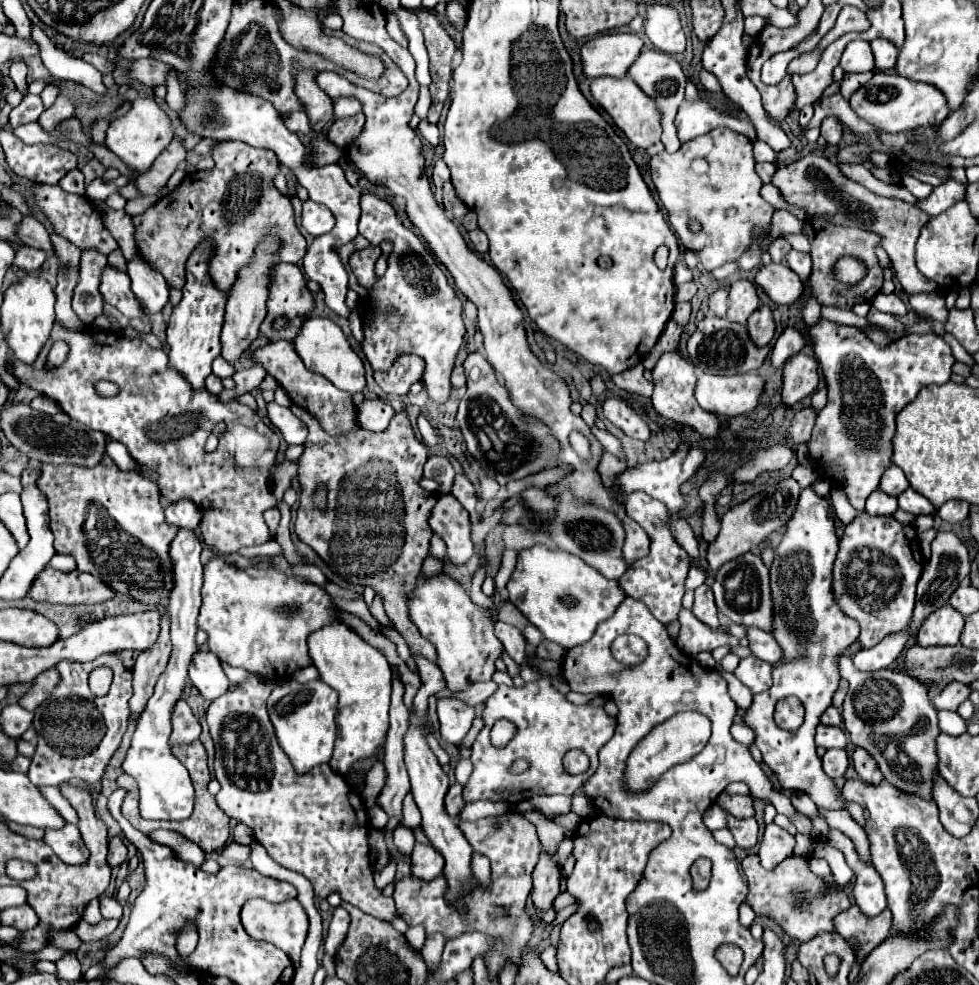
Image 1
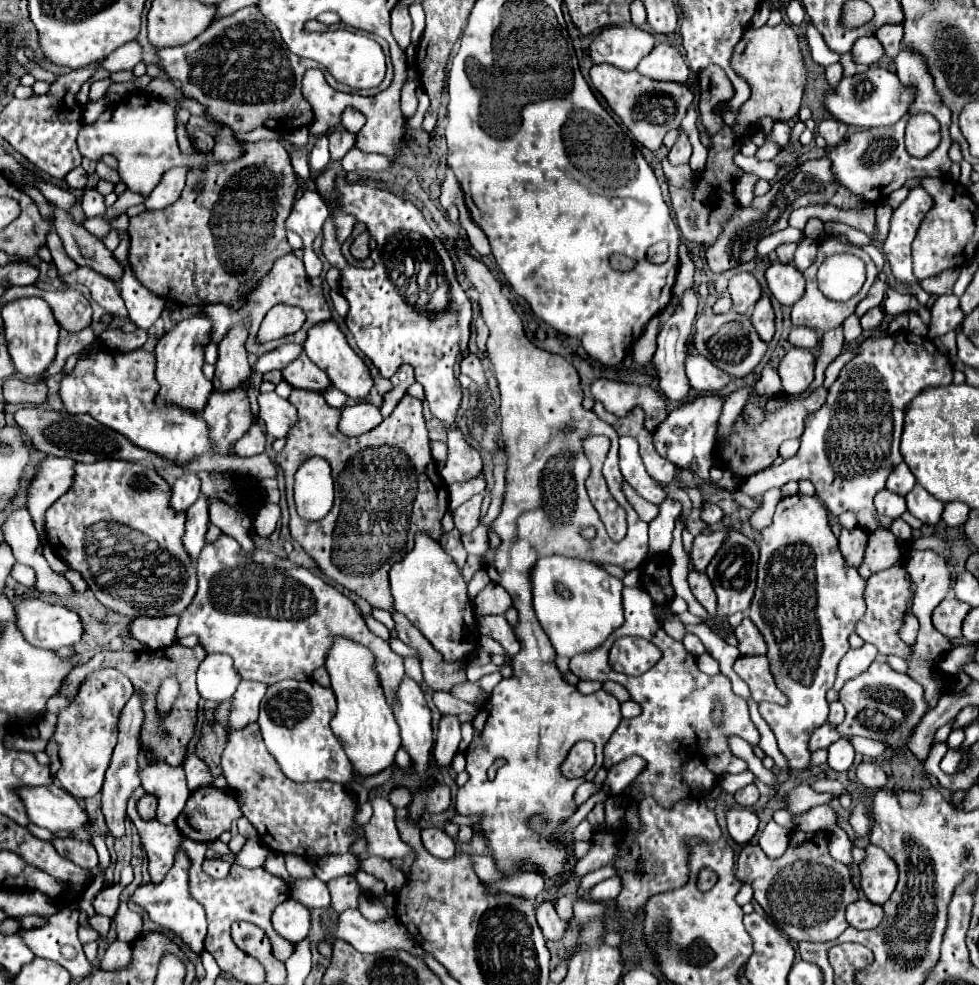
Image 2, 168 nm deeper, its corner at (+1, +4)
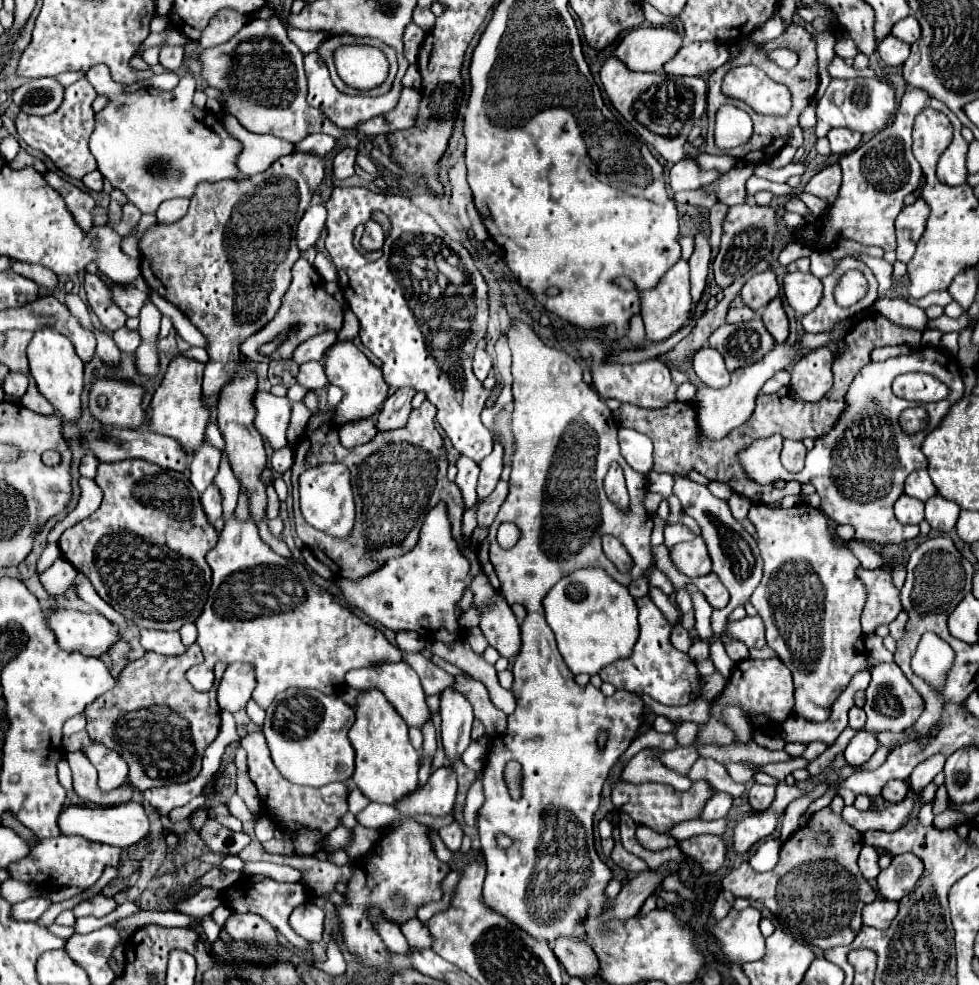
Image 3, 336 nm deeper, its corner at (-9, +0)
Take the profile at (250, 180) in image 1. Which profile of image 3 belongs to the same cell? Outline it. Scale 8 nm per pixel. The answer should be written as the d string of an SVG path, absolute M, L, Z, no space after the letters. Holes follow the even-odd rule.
M291 153L279 157L267 171L249 179L225 179L219 183L199 183L195 197L191 199L189 213L177 223L149 227L141 241L141 275L151 291L157 291L163 299L181 309L189 321L207 337L209 363L203 375L203 401L211 409L211 421L215 421L217 395L227 381L231 381L235 367L241 363L239 343L243 337L259 331L273 319L281 305L283 293L291 283L291 267L299 259L299 247L295 241L295 225L301 221L315 189L325 175L321 157L307 153Z

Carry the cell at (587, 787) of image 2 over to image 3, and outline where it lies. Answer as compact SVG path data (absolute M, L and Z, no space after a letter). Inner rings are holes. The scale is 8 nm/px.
M645 749L645 751L637 753L623 769L619 781L633 784L663 783L663 785L670 785L679 791L688 790L692 781L687 776L684 777L665 769L655 757L651 757L653 751L655 749Z

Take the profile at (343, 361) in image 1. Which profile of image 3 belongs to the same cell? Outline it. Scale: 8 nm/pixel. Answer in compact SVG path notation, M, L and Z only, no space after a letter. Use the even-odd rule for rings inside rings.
M337 341L335 345L331 345L325 353L325 373L329 377L331 385L337 385L343 389L343 399L337 405L337 413L335 413L335 423L343 425L347 421L359 421L359 419L367 419L373 417L377 413L377 409L383 405L383 401L387 399L387 383L383 381L381 369L375 367L355 345L353 341Z

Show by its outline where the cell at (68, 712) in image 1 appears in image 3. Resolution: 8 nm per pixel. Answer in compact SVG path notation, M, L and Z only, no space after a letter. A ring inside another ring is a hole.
M91 743L89 747L85 747L81 751L99 773L101 791L111 791L111 789L117 789L119 785L123 785L129 769L119 753L107 749L105 745L99 745L99 743Z

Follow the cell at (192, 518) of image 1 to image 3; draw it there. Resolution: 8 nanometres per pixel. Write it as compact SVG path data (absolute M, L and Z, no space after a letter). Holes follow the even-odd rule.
M203 443L203 447L195 453L193 463L189 467L189 471L191 471L189 481L193 483L193 487L197 489L199 495L211 485L211 481L217 473L217 467L219 467L219 451L211 449L211 445Z

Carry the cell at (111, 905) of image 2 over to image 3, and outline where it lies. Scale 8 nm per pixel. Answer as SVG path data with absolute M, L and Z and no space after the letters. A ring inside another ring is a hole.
M95 895L89 901L77 905L73 909L75 917L83 917L83 915L93 915L93 917L105 917L111 911L117 909L117 901L113 897L103 897L103 895Z

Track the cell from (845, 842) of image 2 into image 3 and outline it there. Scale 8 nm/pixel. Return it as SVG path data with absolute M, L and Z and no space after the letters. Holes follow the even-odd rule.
M863 845L857 863L859 863L859 869L861 869L861 873L863 873L863 877L865 877L867 881L873 881L873 879L879 875L877 857L879 857L879 855L877 855L875 847L871 847L871 845Z

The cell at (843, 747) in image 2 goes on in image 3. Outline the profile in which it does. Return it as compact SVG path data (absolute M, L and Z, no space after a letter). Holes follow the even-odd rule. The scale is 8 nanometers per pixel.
M861 731L861 733L857 733L857 735L851 739L851 743L847 745L847 749L845 749L845 759L847 759L847 763L849 763L851 767L859 767L859 765L863 765L863 763L869 761L869 757L877 751L877 747L879 747L879 743L877 743L875 735Z

